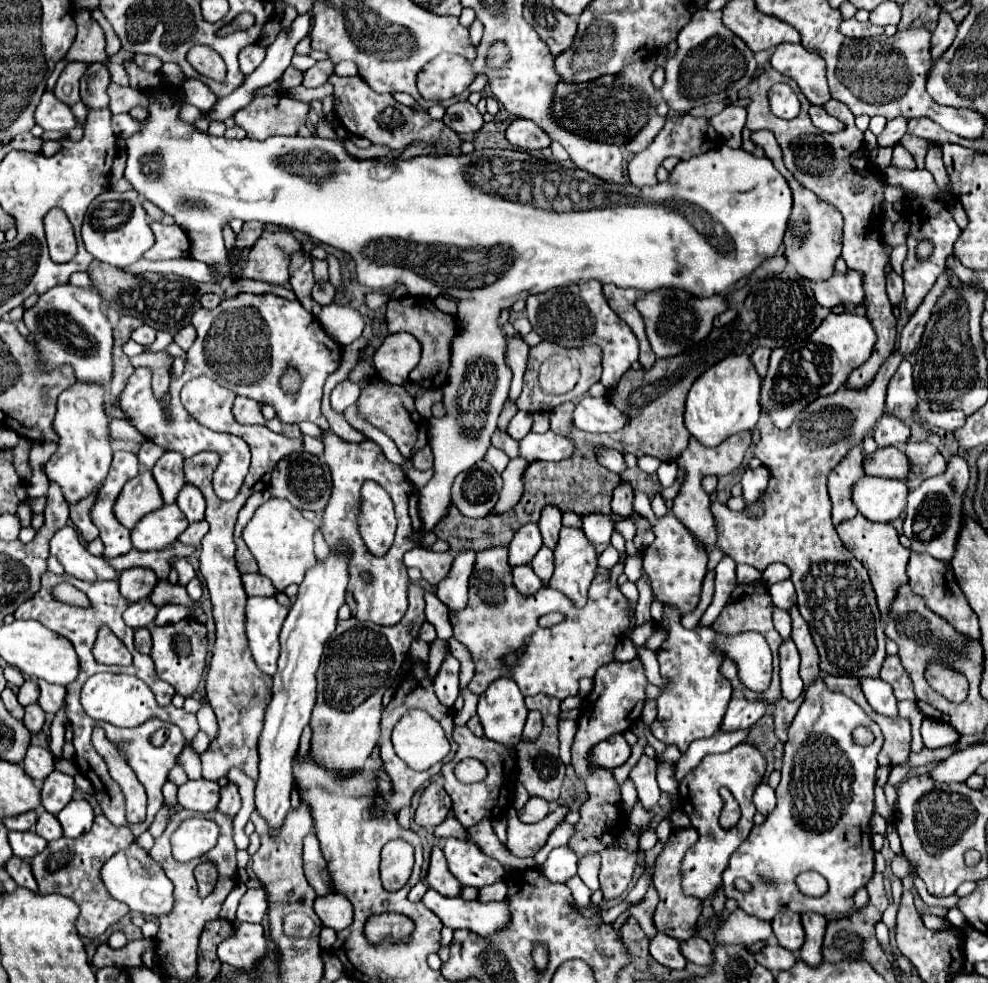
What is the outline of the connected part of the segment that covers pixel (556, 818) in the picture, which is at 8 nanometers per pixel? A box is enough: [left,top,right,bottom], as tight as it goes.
[507,806,569,856]

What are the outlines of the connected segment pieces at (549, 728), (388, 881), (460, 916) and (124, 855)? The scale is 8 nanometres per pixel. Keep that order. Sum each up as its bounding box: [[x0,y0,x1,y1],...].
[[517,696,565,802],[379,839,413,890],[421,888,511,938],[101,842,173,918]]

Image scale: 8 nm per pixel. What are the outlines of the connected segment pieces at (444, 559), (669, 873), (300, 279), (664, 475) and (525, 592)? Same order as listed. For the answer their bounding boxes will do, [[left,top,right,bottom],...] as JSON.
[[405,546,453,586],[653,828,701,942],[291,250,321,316],[657,461,678,488],[513,566,543,596]]

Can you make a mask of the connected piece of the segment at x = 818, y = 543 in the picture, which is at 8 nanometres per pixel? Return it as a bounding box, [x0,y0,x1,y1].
[711,270,953,678]

